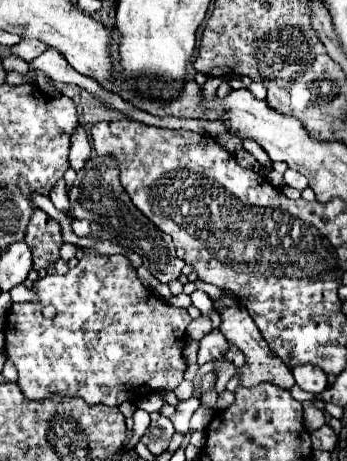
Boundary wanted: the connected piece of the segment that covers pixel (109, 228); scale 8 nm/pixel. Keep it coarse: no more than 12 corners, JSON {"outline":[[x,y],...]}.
{"outline":[[111,158],[77,172],[71,218],[131,248],[163,284],[183,260],[129,200]]}

